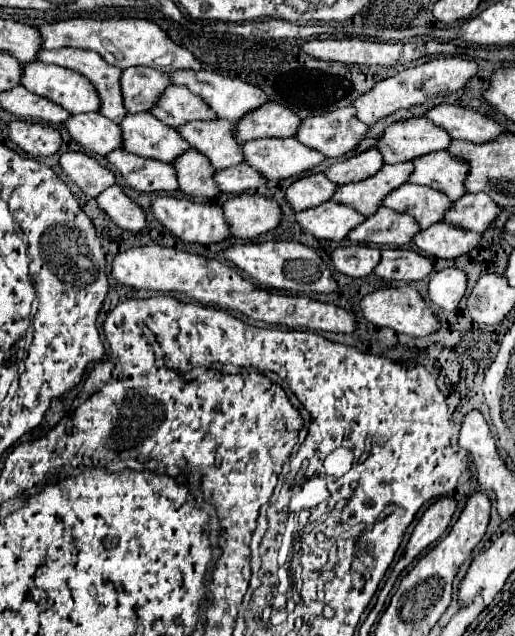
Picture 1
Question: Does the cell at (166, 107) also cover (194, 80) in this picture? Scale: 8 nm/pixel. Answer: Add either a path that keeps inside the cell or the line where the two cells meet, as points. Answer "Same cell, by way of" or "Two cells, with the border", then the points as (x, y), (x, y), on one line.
Two cells, with the border (171, 84), (187, 87), (192, 93), (201, 97), (203, 102), (206, 102), (208, 107), (211, 107), (212, 111), (216, 113), (217, 118)

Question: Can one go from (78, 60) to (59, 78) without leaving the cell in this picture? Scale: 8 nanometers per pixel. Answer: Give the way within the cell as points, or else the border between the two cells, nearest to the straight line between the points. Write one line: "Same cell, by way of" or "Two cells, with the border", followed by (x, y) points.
Two cells, with the border (37, 60), (45, 64), (59, 65), (60, 67), (74, 70), (76, 73), (81, 73), (98, 92), (98, 112)

